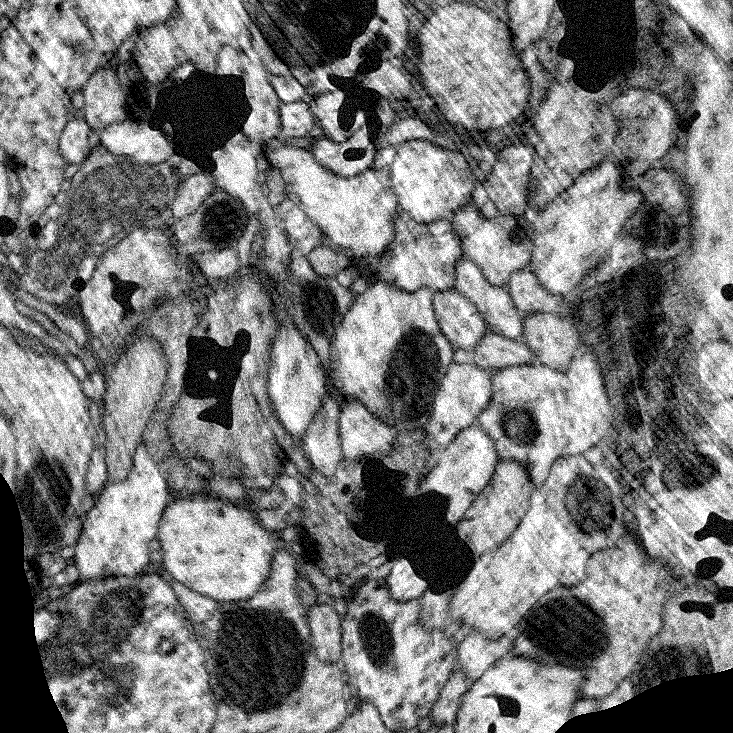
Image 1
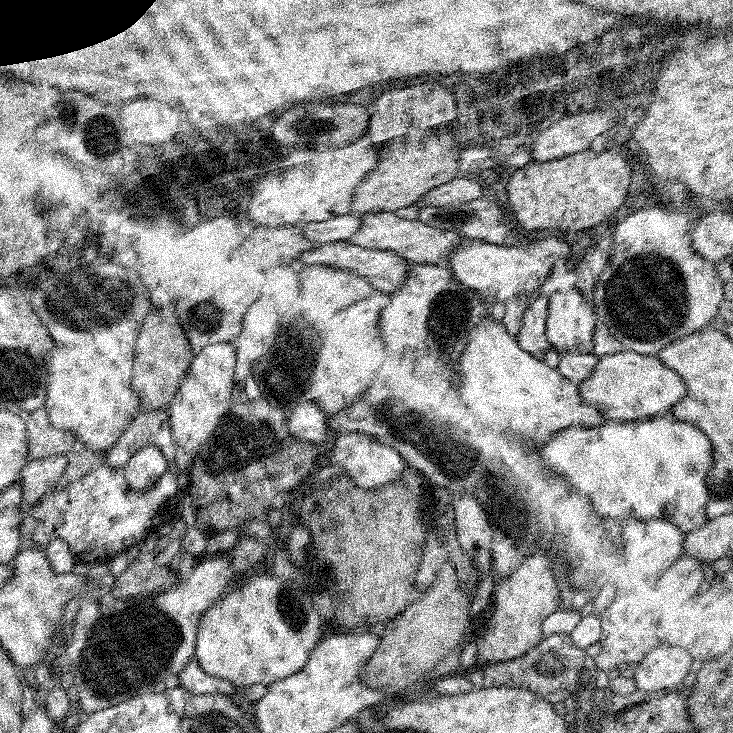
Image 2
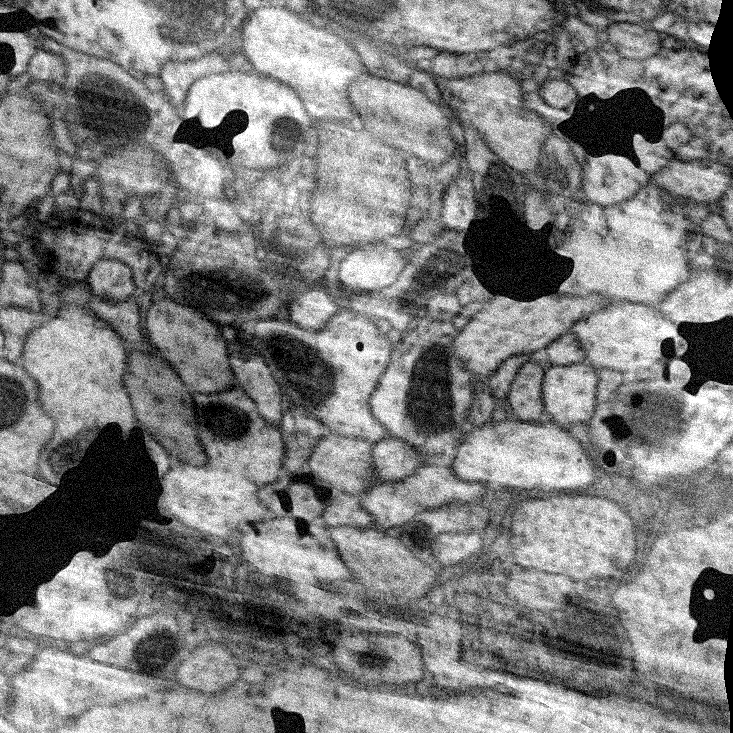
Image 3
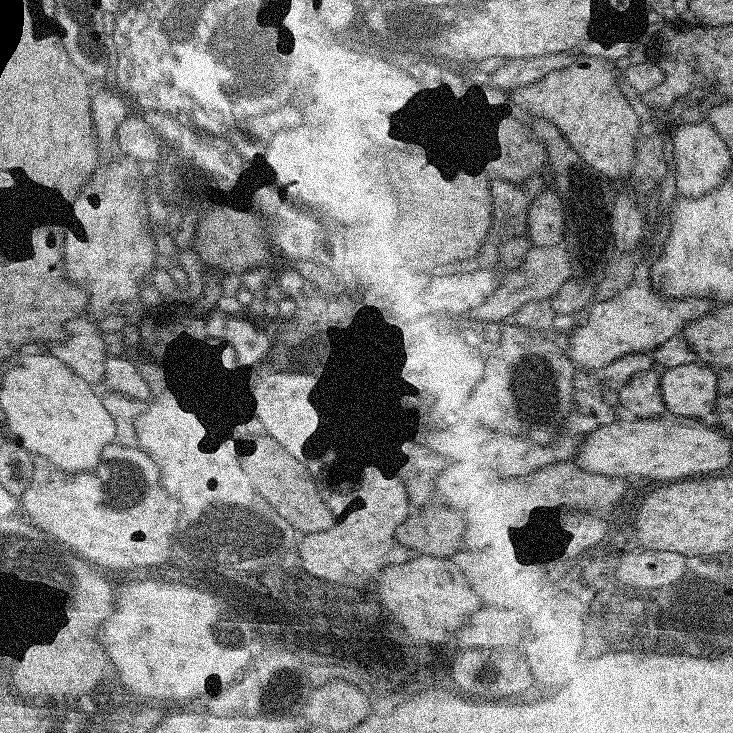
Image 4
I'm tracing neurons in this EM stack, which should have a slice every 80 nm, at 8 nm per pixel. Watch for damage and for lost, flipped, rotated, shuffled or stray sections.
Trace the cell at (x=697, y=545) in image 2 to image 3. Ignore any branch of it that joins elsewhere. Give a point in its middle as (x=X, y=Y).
(x=705, y=181)

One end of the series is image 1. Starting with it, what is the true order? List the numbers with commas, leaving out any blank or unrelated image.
1, 2, 3, 4

